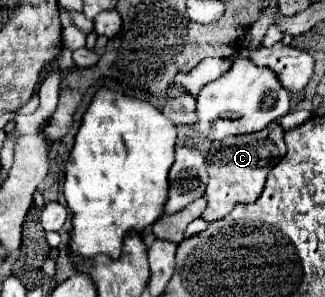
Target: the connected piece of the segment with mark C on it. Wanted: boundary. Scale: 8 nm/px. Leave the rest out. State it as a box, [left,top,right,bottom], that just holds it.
[203,122,287,222]

